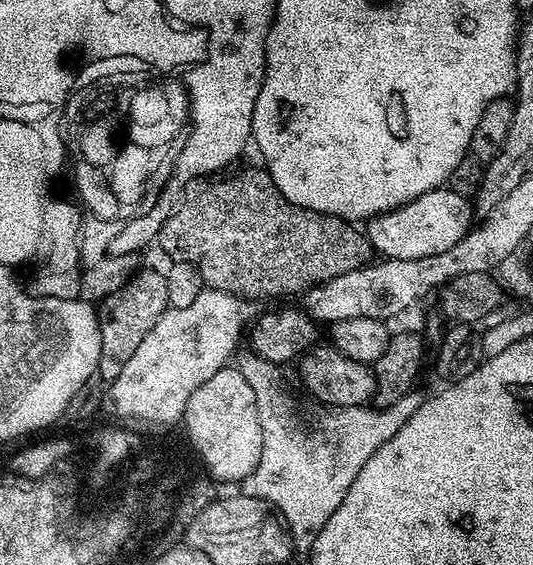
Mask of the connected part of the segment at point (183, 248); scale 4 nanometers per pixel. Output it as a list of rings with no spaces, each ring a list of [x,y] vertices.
[[[259,168],[248,169],[225,181],[199,179],[186,186],[178,204],[162,223],[158,236],[160,249],[168,256],[169,262],[181,261],[195,265],[207,288],[231,293],[234,297],[252,302],[260,301],[263,297],[292,297],[295,293],[303,295],[316,285],[338,279],[338,275],[363,269],[373,260],[372,243],[361,230],[360,233],[356,230],[359,228],[355,224],[290,203],[290,199],[278,191],[267,168]]]

